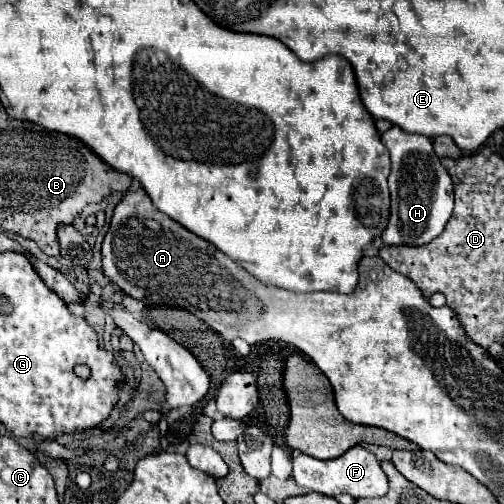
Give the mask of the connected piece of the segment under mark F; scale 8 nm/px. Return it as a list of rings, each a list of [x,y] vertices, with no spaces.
[[[363,445],[351,447],[349,451],[345,451],[343,455],[335,457],[331,461],[319,461],[315,457],[301,453],[293,459],[293,479],[299,487],[303,487],[307,491],[329,495],[329,497],[335,497],[341,493],[349,493],[357,499],[359,497],[381,497],[389,489],[389,481],[381,469],[381,463],[377,461],[375,453],[367,451]]]

